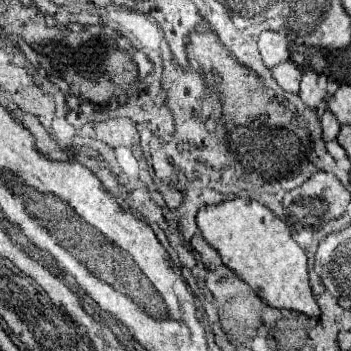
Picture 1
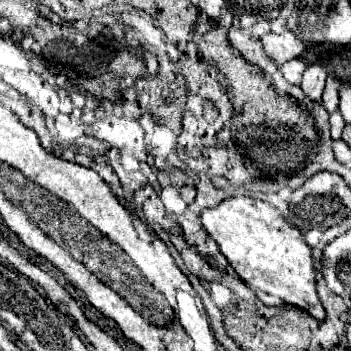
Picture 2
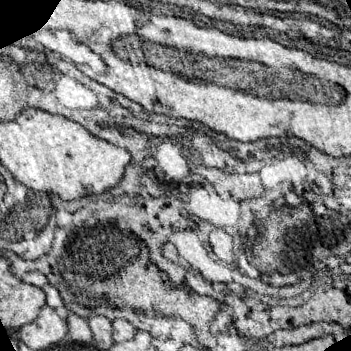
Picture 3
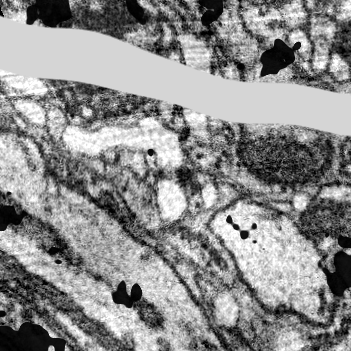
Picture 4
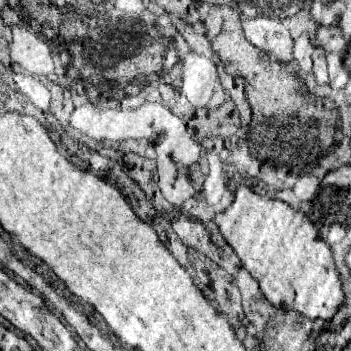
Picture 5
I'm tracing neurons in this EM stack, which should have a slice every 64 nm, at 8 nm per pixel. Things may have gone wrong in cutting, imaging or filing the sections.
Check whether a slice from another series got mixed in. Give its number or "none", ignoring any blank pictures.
none

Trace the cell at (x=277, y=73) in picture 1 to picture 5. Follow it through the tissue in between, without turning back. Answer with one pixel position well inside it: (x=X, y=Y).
(x=303, y=50)

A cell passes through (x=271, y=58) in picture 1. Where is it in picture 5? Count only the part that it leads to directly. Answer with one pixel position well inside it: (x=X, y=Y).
(x=329, y=38)

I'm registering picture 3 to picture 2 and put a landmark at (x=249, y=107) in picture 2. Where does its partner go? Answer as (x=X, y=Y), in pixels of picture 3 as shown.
(x=144, y=271)

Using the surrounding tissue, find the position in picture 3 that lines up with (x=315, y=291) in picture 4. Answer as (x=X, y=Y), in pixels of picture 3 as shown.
(x=0, y=147)

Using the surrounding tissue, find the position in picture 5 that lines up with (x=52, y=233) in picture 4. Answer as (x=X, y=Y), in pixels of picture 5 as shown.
(x=55, y=209)

